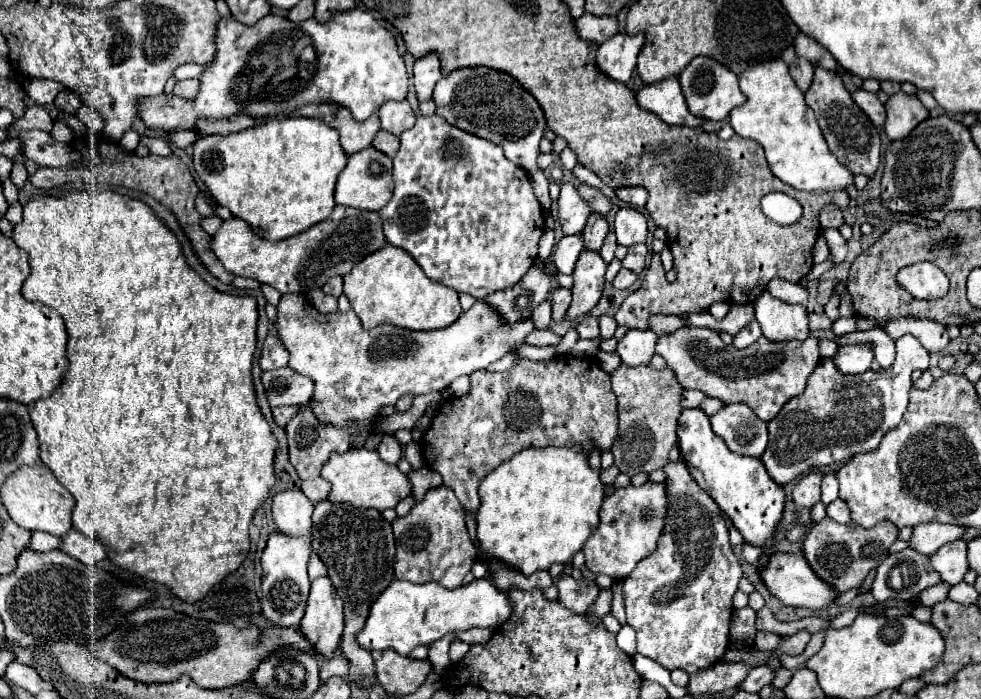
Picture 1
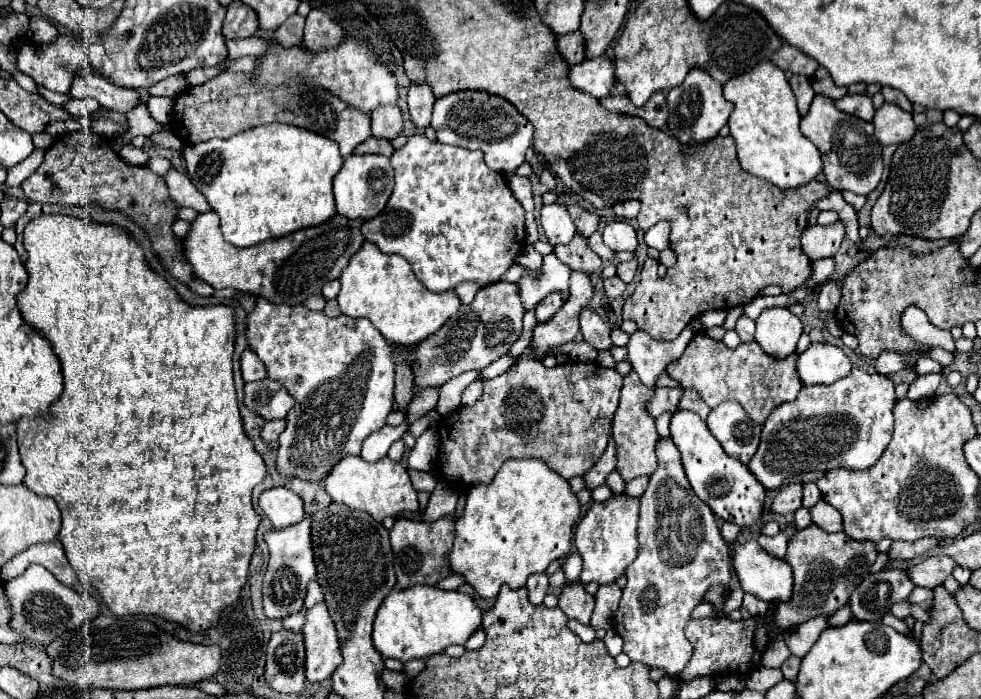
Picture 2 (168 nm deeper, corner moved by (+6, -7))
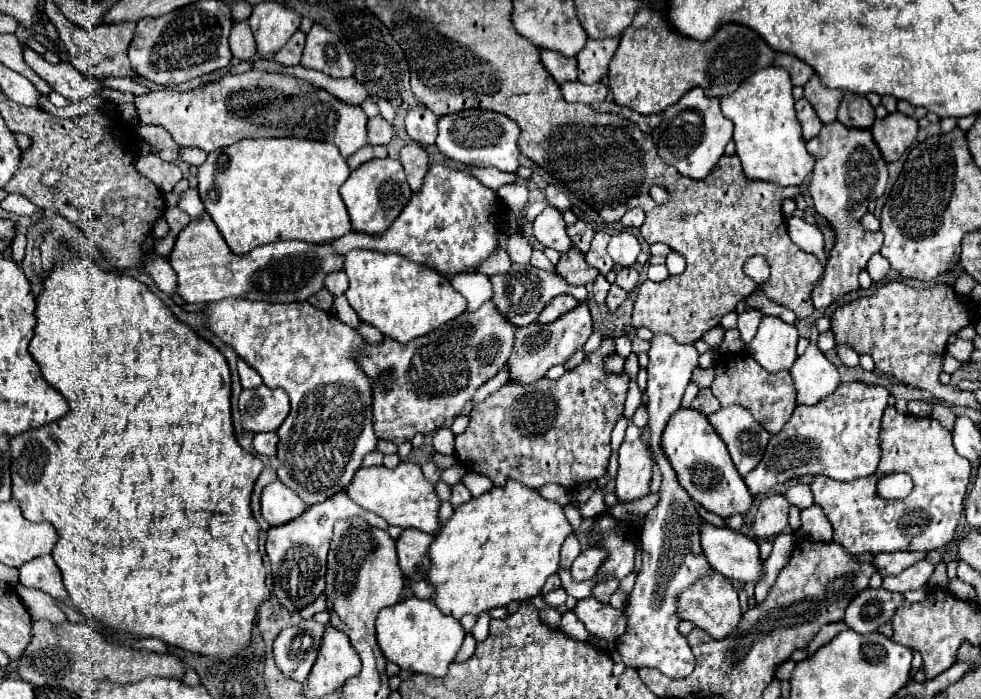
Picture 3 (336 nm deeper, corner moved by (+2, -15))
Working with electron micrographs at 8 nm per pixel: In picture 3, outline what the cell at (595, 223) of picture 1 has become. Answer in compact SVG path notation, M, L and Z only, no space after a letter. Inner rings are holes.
M576 247L560 257L560 261L556 263L556 273L562 275L562 279L566 279L566 283L570 285L588 285L598 275L598 271L594 271L594 267L586 263L584 255Z

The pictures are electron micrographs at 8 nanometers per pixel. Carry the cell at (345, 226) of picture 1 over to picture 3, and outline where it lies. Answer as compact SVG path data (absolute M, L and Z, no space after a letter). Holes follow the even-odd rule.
M202 213L180 231L168 263L178 275L178 293L186 303L212 303L230 297L290 303L306 301L314 291L322 289L326 275L344 267L344 257L336 255L330 243L312 245L304 241L278 241L240 257L228 249L210 215Z

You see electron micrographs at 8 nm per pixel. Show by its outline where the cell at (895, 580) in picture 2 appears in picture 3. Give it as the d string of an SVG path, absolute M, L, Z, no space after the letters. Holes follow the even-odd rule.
M864 589L856 595L844 615L844 623L856 633L872 633L880 625L888 623L896 611L896 607L904 601L900 593L892 593L886 589Z

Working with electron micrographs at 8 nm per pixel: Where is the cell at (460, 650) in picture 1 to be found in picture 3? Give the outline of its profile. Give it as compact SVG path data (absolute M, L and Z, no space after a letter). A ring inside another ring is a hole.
M468 633L466 639L464 639L464 643L462 643L462 647L460 647L460 651L458 651L458 655L456 655L456 661L458 663L466 661L474 653L474 649L476 649L476 639L474 639L472 633Z

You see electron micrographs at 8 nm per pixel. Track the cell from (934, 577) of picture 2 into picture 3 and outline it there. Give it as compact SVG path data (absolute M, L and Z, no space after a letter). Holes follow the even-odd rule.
M926 559L918 561L914 567L908 567L906 571L892 575L892 577L884 577L882 587L888 591L898 591L898 593L906 593L912 589L920 589L928 583L930 575L934 571L934 565Z

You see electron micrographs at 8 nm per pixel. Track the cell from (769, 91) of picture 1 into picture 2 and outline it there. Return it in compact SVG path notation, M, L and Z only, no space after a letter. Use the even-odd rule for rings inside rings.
M772 61L758 63L748 73L730 79L724 85L724 97L734 103L728 127L738 147L740 165L748 173L774 183L782 191L802 187L822 175L820 151L800 131L796 99L780 67L774 67Z

